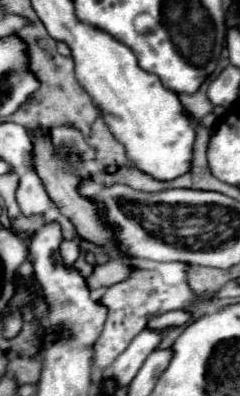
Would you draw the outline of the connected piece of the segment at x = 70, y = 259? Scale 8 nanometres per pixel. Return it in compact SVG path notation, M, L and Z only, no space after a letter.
M71 239L71 241L63 241L61 243L61 255L63 255L63 265L67 269L73 267L75 259L79 257L79 247L77 247L77 239Z

